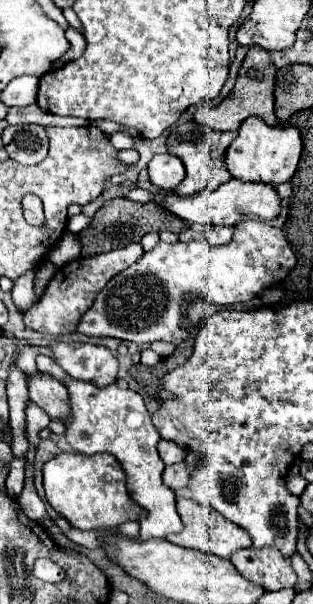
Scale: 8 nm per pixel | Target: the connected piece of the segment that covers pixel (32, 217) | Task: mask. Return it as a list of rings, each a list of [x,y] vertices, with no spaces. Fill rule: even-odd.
[[[25,195],[23,197],[23,215],[25,215],[27,223],[41,225],[43,223],[43,205],[41,205],[41,201],[37,201],[33,195]]]

